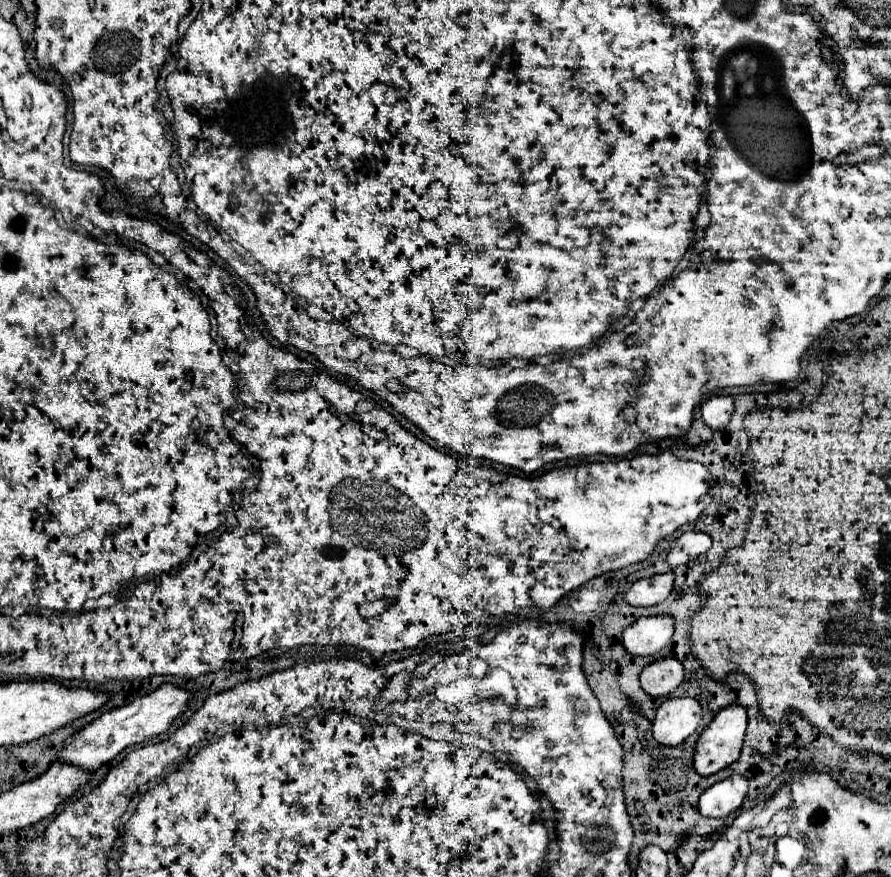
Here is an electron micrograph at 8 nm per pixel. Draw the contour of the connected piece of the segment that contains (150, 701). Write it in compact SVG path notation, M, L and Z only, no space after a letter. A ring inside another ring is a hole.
M162 684L152 694L146 694L142 698L132 700L126 706L114 708L110 712L104 712L100 718L90 722L76 738L70 738L60 752L60 760L66 760L74 766L82 766L86 770L98 770L102 764L110 762L116 754L120 754L124 748L140 744L144 740L150 740L162 732L168 732L170 724L188 708L192 700L192 694L184 688L178 688L174 684Z

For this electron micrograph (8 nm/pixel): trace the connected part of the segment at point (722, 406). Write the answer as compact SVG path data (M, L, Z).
M714 396L702 406L702 418L710 428L726 426L732 412L734 412L734 396Z

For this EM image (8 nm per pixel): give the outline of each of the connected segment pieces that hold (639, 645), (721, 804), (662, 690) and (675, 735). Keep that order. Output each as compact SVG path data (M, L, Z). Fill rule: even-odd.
M642 616L622 634L624 648L634 656L654 656L674 634L674 616Z
M732 774L730 778L712 784L700 794L698 810L708 818L726 818L740 808L746 792L748 782L744 782L744 778L740 778L738 774Z
M676 658L654 660L642 668L640 684L650 696L670 696L684 682L684 668Z
M666 698L656 710L652 736L664 746L676 746L692 736L702 720L700 702L694 698Z

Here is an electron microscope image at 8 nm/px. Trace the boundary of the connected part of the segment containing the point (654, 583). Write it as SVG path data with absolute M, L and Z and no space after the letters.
M672 572L656 574L652 578L634 582L624 598L628 600L630 606L654 606L668 598L668 594L672 592L672 582L674 582Z

